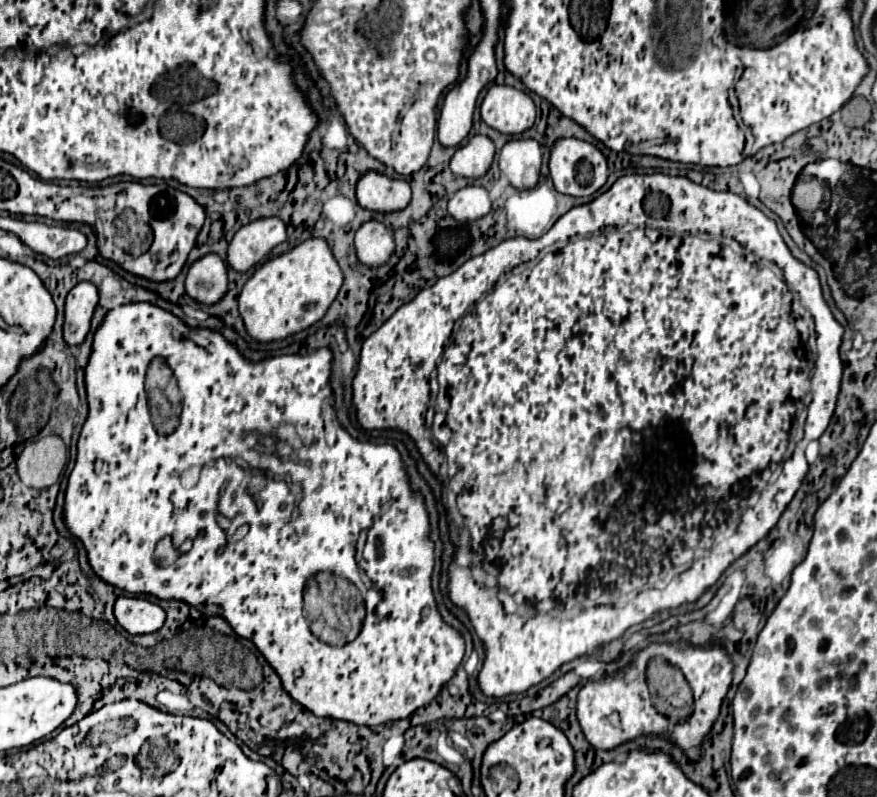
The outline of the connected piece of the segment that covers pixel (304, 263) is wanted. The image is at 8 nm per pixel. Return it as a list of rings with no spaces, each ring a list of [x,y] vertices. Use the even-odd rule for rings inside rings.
[[[308,239],[292,251],[270,259],[246,281],[238,309],[248,335],[258,343],[286,339],[320,321],[342,287],[342,271],[322,239]]]

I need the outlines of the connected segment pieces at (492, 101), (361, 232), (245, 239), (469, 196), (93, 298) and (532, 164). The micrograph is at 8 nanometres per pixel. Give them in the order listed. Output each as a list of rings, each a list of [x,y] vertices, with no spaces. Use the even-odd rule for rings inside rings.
[[[492,85],[480,107],[482,121],[498,133],[520,135],[534,125],[534,101],[514,87]]]
[[[372,219],[356,231],[356,257],[366,267],[384,265],[394,253],[394,235],[380,221]]]
[[[278,217],[256,219],[250,225],[244,225],[232,239],[228,247],[228,265],[246,273],[254,265],[262,263],[266,255],[286,241],[286,225]]]
[[[470,185],[452,195],[448,201],[448,213],[458,223],[472,223],[490,213],[490,197],[482,185]]]
[[[78,283],[66,297],[64,307],[64,339],[68,345],[80,345],[88,331],[94,309],[98,305],[98,289],[90,283]]]
[[[534,139],[508,141],[498,157],[500,171],[516,189],[532,189],[540,179],[542,151]]]

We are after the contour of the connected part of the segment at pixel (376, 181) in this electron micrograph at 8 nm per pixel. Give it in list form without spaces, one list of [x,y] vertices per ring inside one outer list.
[[[366,173],[356,187],[356,201],[362,209],[396,213],[410,203],[410,185],[404,179],[390,179],[380,173]]]

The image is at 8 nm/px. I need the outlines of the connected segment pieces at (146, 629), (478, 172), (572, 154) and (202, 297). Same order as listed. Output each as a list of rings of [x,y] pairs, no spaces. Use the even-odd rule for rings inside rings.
[[[118,597],[114,605],[114,615],[118,623],[132,635],[154,633],[164,625],[166,619],[162,607],[136,597]]]
[[[476,135],[454,153],[450,169],[460,177],[480,179],[488,173],[494,161],[494,153],[494,143],[486,135]]]
[[[558,139],[550,155],[550,175],[558,193],[572,197],[594,195],[608,179],[606,157],[592,145],[582,139]]]
[[[214,253],[196,261],[186,275],[186,293],[202,305],[218,303],[226,295],[226,289],[226,265]]]

